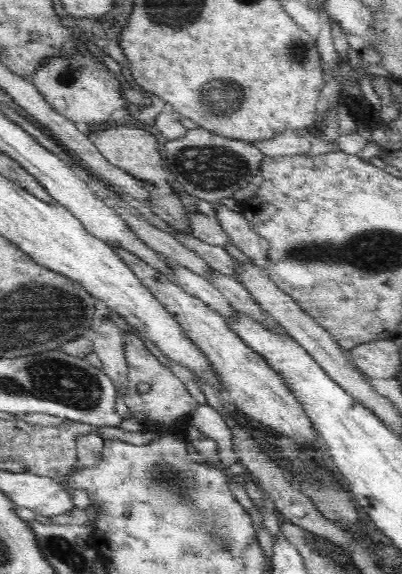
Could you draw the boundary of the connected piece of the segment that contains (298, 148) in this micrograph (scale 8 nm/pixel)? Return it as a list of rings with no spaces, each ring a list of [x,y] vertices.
[[[283,130],[281,134],[277,134],[271,140],[257,140],[257,142],[251,142],[251,144],[257,146],[265,155],[277,158],[277,156],[307,154],[312,146],[312,141],[311,137],[305,132]]]

